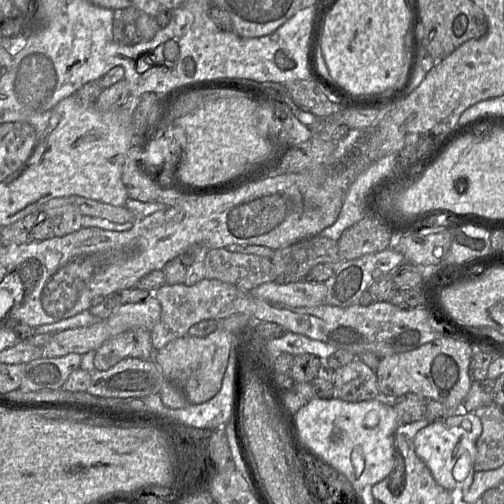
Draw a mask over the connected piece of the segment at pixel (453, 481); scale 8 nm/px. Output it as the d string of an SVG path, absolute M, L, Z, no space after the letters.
M473 412L450 416L442 421L429 423L414 438L417 456L429 468L437 484L451 493L467 490L472 484L477 455L476 442L482 433L482 421Z

